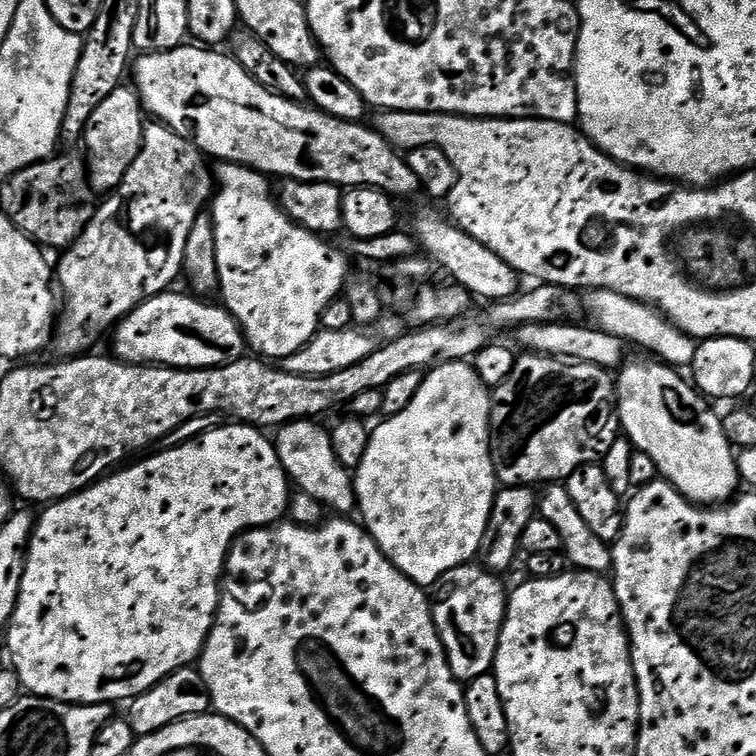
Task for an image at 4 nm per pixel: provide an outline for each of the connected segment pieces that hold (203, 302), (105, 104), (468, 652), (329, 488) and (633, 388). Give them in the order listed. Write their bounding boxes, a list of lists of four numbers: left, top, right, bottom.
[[111,290,246,368],[82,86,146,194],[431,562,508,682],[274,418,357,514],[615,358,742,506]]

